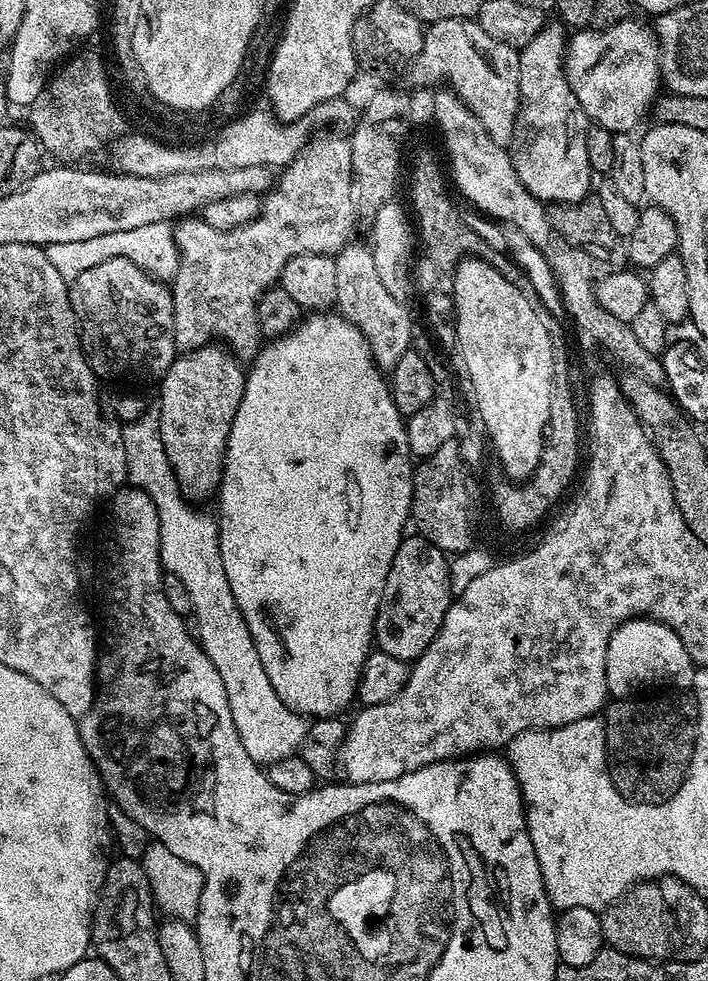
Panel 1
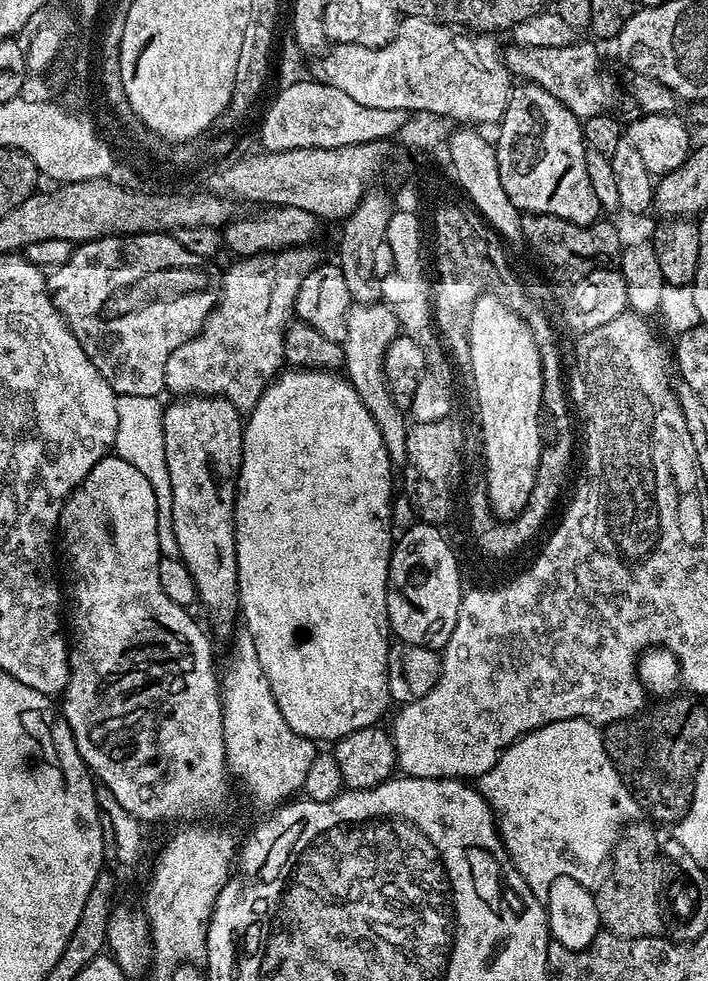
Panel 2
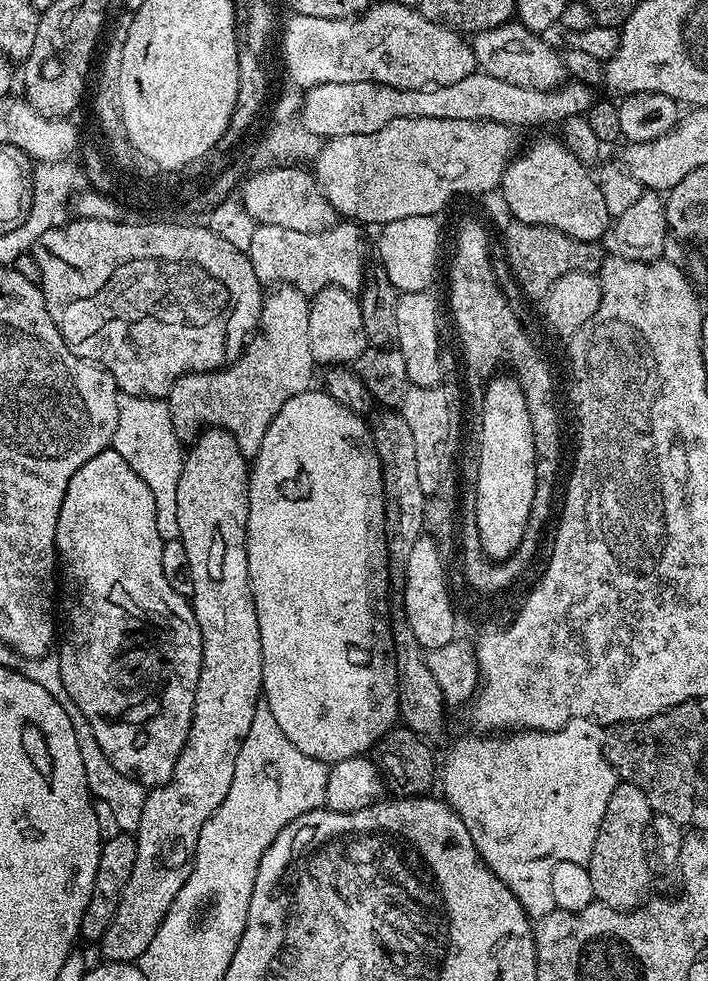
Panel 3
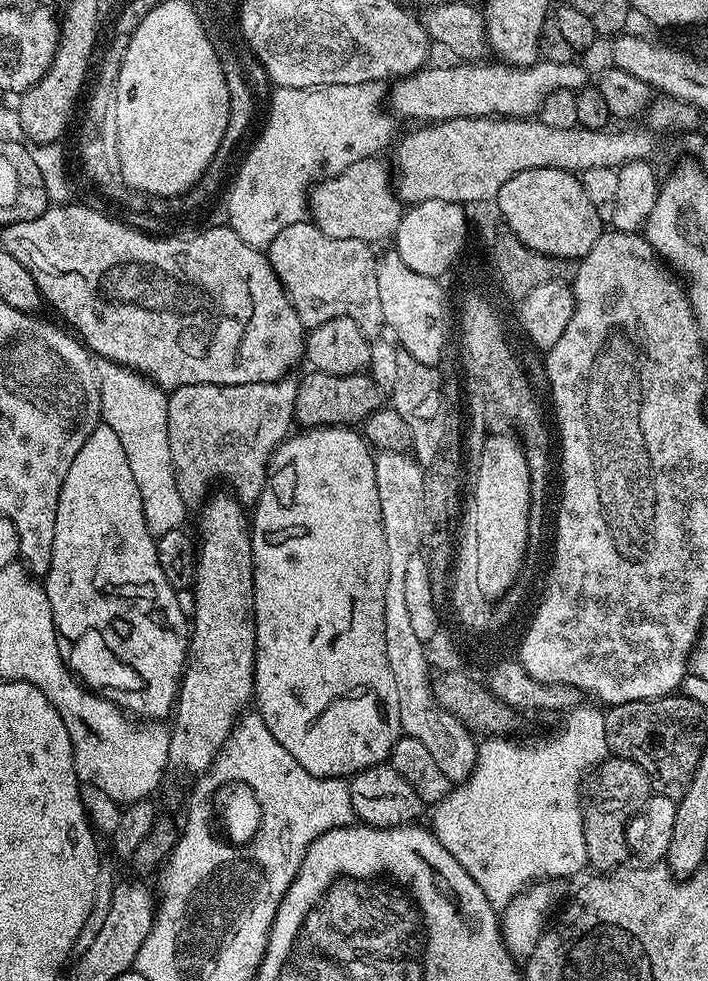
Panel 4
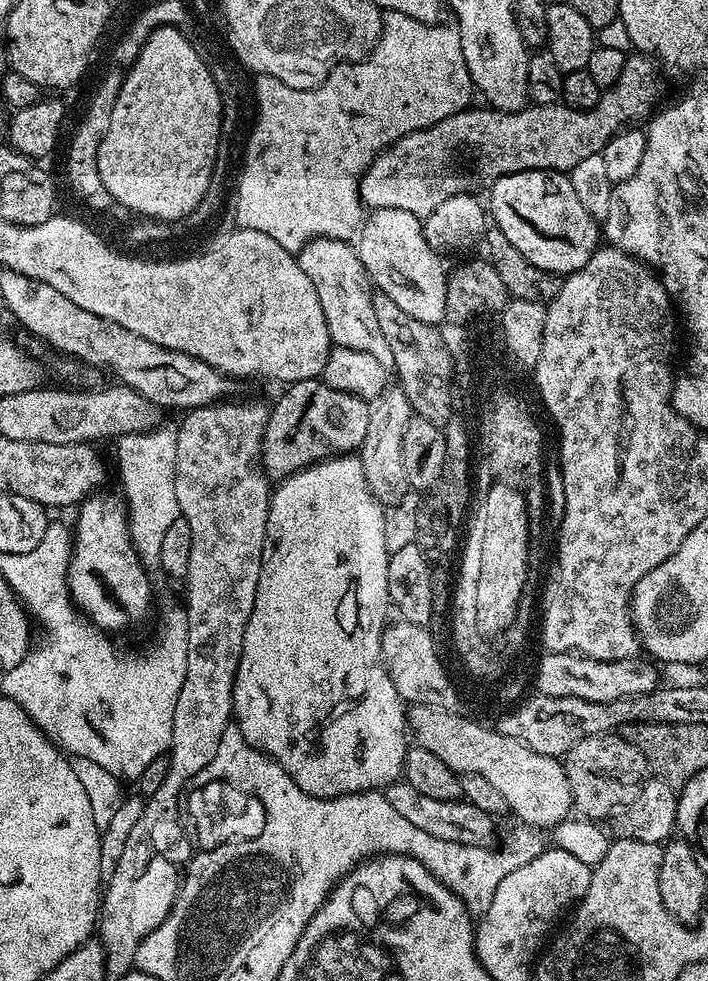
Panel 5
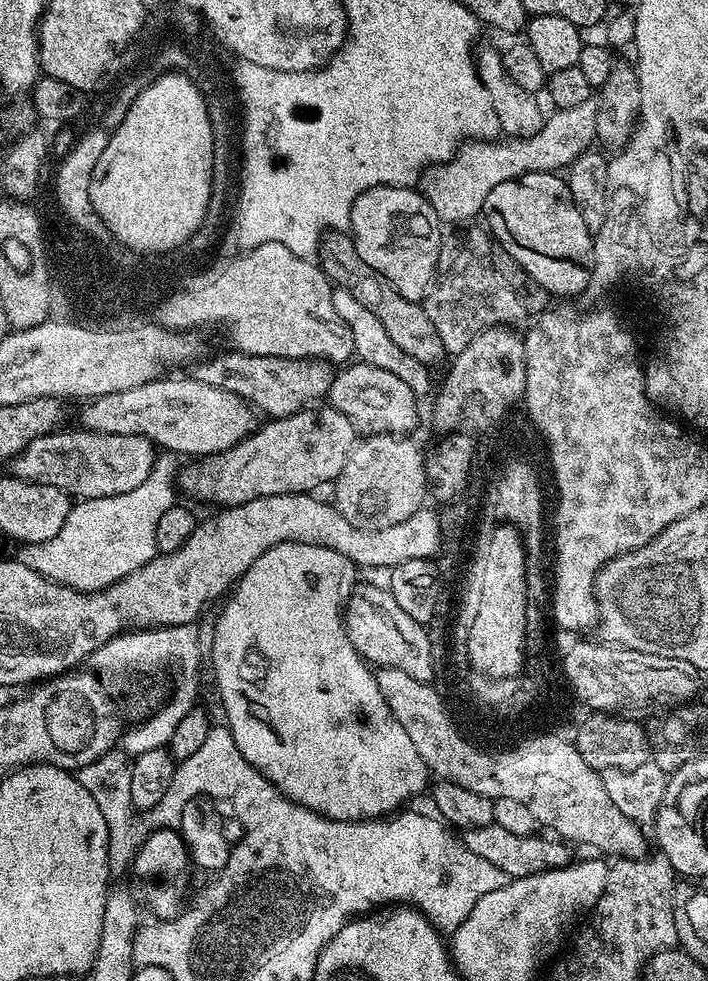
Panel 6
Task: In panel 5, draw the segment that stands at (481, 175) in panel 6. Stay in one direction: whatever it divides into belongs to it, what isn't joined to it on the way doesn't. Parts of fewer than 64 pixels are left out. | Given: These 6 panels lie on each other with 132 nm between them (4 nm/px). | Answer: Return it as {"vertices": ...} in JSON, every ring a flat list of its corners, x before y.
{"vertices":[[625,55,622,74,618,78,618,82,612,88,603,89,598,106,585,112,566,108,563,103,557,102,529,106,522,109,521,112,497,112,488,106,483,106,484,108,469,106,463,112,450,114,436,124,431,124,429,128,423,128,400,137,389,148,385,148,364,172,364,177,360,179,360,203,368,210,377,208,404,210,419,218,425,218,432,214,440,203,452,195,462,192,460,180,456,177,455,170,452,169,452,163,455,162,460,148,469,148,472,151,477,166,488,175,488,178,509,176,515,172,571,173,572,168,578,166,578,162,582,162,582,158,590,158,590,154,603,153,606,142,615,132,619,132,621,128,631,125,633,122,640,122,636,120,642,119,641,121,643,121,661,103,661,101,659,102,659,71,661,72,661,69,658,67,657,61,651,56]]}

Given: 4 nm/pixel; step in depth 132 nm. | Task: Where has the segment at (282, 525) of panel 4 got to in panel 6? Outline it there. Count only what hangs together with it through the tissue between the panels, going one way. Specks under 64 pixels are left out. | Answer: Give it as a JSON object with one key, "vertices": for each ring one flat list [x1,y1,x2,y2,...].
{"vertices":[[286,542,266,550,244,572,231,589,228,601,216,620,216,629,212,632,212,672,216,675,216,688,220,691,220,704,224,707,226,727,234,734,234,743,238,745,238,754,246,758,257,770,273,784,288,800,301,804,317,812,319,816,328,816,332,820,378,820,397,810,403,809,407,800,412,800,430,784,430,773,422,754,414,750,402,722,394,718,382,690,378,690,376,672,364,660,350,642,344,629,344,606,357,587,357,565,350,563,338,550,326,546,314,546,302,542]]}

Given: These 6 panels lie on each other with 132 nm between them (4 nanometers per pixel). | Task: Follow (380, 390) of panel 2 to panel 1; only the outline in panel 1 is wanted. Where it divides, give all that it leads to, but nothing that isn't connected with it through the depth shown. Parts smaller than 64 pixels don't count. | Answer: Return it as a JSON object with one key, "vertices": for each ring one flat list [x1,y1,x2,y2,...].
{"vertices":[[350,242,341,252,336,253,336,270,338,273,338,294,336,295,335,307,339,315,344,316,360,333,368,339,368,345,372,351,372,357,377,366,382,370,390,370,398,365,398,358,408,341,408,318,404,314,405,303,395,299,386,290,385,283,378,275,377,267,374,266,374,254,367,243,356,244]]}

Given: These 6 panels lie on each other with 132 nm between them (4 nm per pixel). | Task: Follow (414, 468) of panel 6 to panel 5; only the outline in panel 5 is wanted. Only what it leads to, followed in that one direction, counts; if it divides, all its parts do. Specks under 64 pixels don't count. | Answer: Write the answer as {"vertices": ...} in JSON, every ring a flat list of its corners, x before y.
{"vertices":[[398,386,384,387,377,396,371,397,368,409,370,423,366,429,366,438,360,443,358,455,373,498,385,506,391,506,395,500,403,498,404,492,409,491,406,470,402,467,402,434,406,432,406,422,410,422,414,413,406,394]]}

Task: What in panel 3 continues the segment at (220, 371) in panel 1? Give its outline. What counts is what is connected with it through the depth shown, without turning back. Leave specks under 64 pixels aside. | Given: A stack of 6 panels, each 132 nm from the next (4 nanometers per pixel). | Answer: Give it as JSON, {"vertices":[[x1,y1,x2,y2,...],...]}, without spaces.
{"vertices":[[205,428,195,440,178,468,176,480,176,528,178,538,186,546,186,558,190,562,190,574,194,590,190,607,196,616,196,625,202,634,202,670,196,687,192,725,186,742,172,768,172,776,164,784,151,789,142,806,141,824,134,833,138,846,138,858,134,858,134,871,126,890,122,890,122,902,114,914,114,922,98,941,98,948,105,961,113,964,131,964,154,942,158,926,166,918,178,890,186,886,186,878,192,873,196,857,200,828,222,806,230,790,238,750,250,730,254,710,264,687,264,663,262,642,258,630,256,603,252,597,252,583,248,577,248,478,250,460,242,454,238,442,225,428]]}

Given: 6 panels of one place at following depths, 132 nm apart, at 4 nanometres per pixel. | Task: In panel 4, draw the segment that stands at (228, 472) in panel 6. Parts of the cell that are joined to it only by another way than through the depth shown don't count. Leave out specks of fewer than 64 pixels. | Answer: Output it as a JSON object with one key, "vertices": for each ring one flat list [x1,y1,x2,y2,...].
{"vertices":[[308,370,304,377,299,377,296,385,296,401,294,402,294,420,301,429,335,428,337,426,360,426,364,419,374,410,385,407,385,389,374,382,374,378,367,371,354,374,326,374]]}

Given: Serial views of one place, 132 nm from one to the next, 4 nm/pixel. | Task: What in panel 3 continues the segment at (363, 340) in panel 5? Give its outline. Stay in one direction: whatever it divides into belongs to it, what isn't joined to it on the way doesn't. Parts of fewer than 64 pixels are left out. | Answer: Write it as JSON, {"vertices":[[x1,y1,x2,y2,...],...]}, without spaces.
{"vertices":[[337,222,332,228,321,232,303,232,302,230,286,230,286,226,273,224,257,224,254,234,250,234,250,246,246,249,250,266,254,266,254,274,264,286,291,286,311,298,331,284,345,288,347,292,356,294,364,282,364,232,365,229,355,222]]}

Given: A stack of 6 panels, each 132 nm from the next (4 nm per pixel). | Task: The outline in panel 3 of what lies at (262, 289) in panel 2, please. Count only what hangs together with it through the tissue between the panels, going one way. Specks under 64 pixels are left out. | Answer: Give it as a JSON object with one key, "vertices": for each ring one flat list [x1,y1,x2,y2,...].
{"vertices":[[276,286,264,297,260,311,258,331,245,343,244,353,233,363,216,372,185,372,176,379,176,385,166,397,170,418,174,422,176,437,182,442,191,442,205,428,225,428,238,442,242,454,254,458,262,446,262,438,270,422,282,410,289,398,300,392,309,391,314,361,310,354,310,322,308,306,310,300,304,293,291,286]]}

